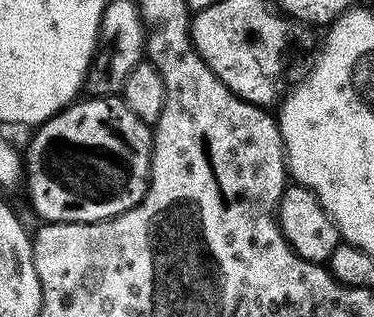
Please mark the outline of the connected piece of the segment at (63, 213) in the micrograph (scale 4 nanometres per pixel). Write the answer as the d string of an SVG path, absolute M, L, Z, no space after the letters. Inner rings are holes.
M114 95L111 97L86 96L78 99L71 105L66 105L54 115L48 117L44 123L36 130L37 133L29 141L29 150L23 153L23 185L29 188L29 201L33 204L35 212L41 216L42 222L62 221L63 223L95 223L96 221L110 221L112 217L117 217L121 213L131 211L147 195L149 190L149 176L151 175L151 159L153 158L153 131L150 122L139 119L131 107L127 107L124 96Z

